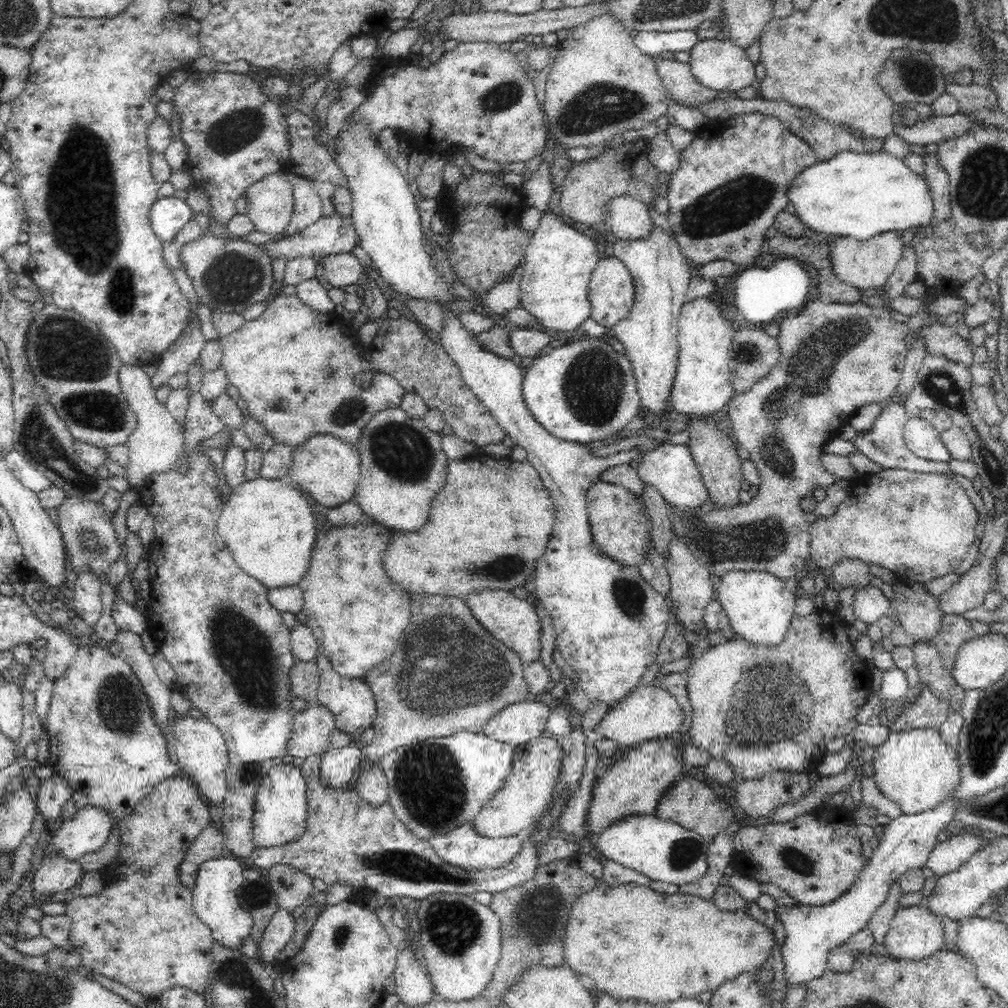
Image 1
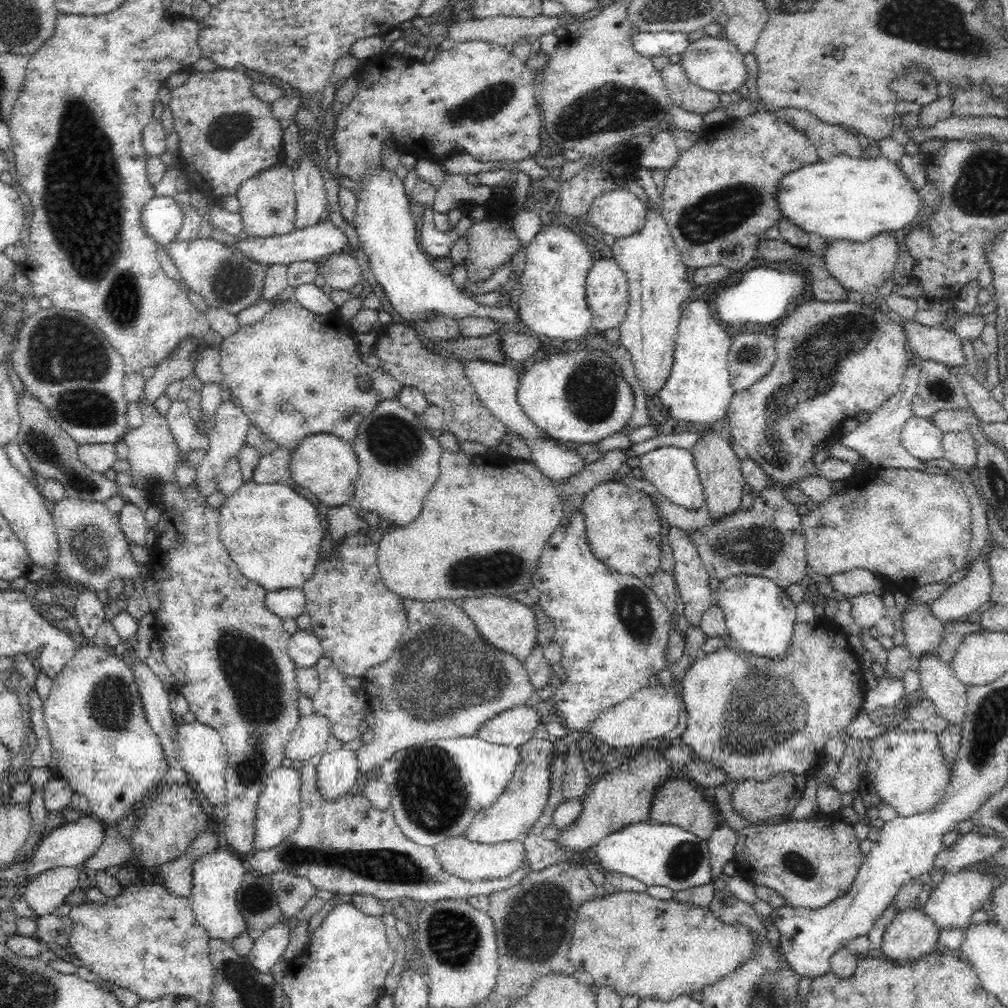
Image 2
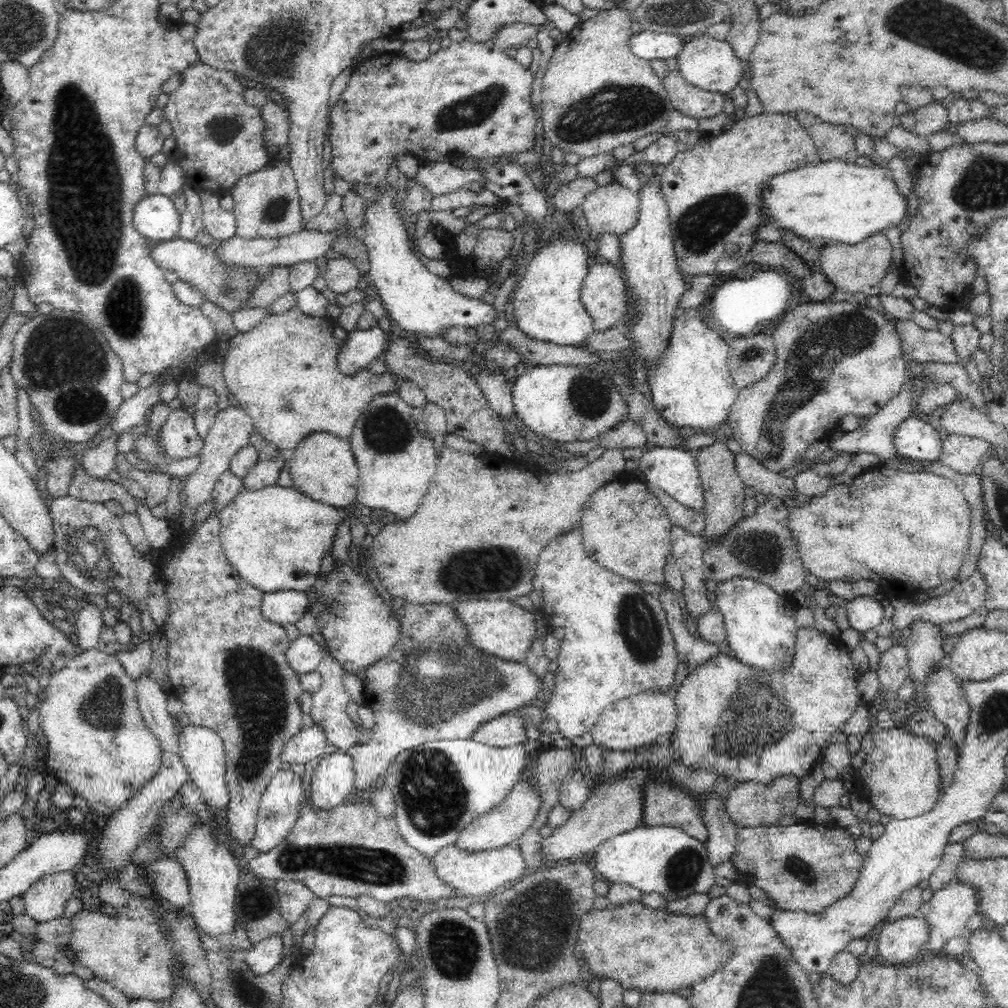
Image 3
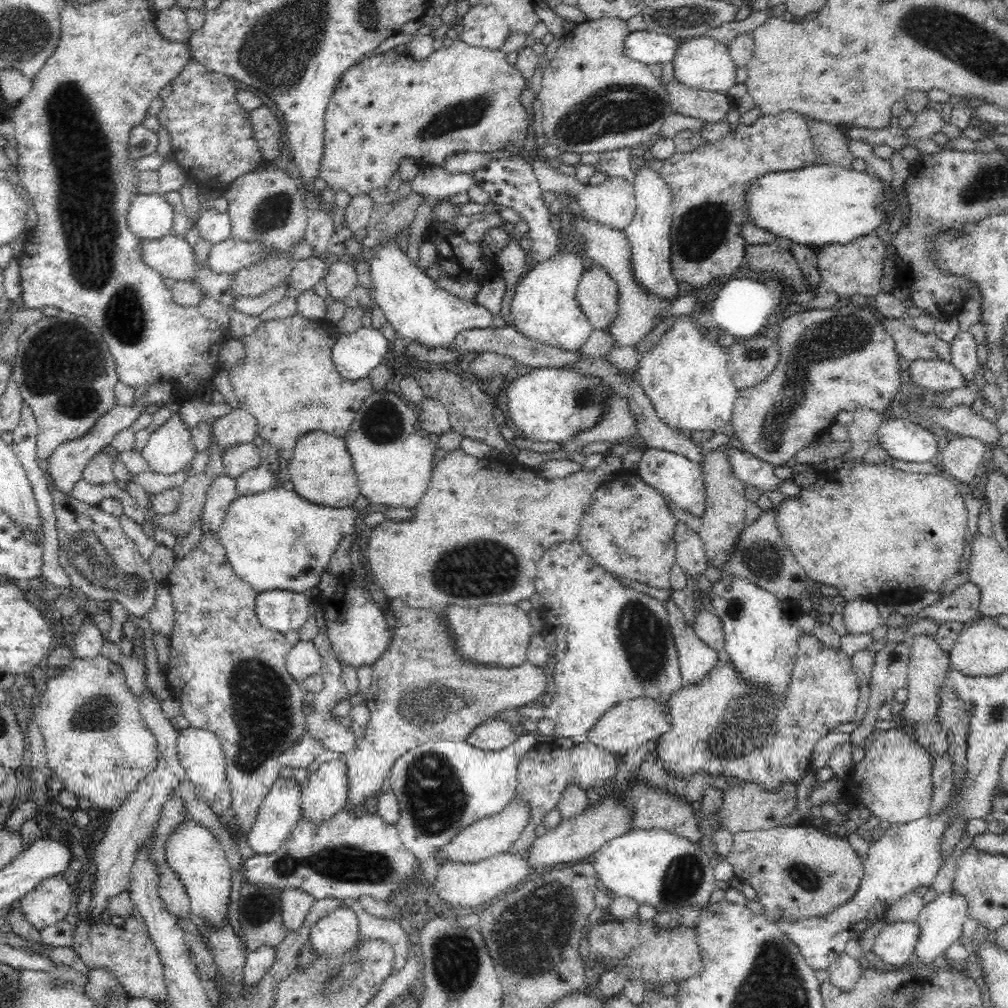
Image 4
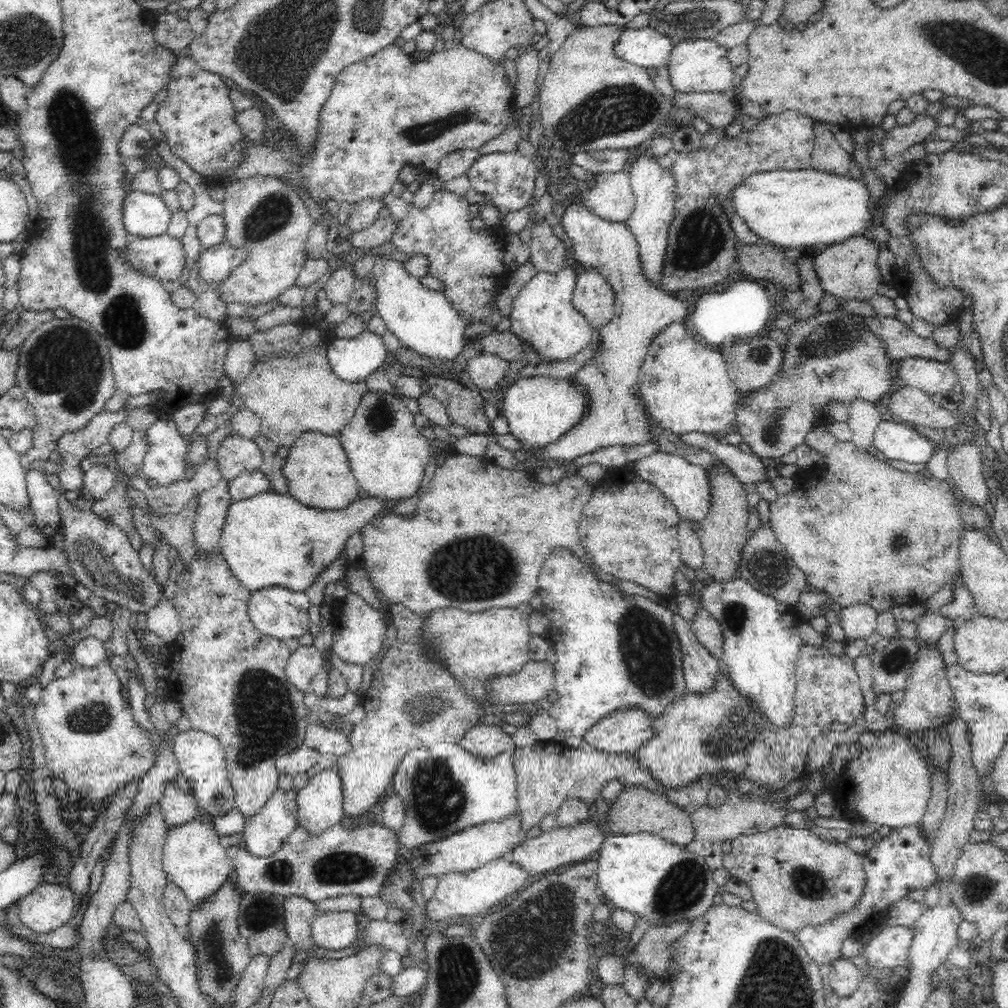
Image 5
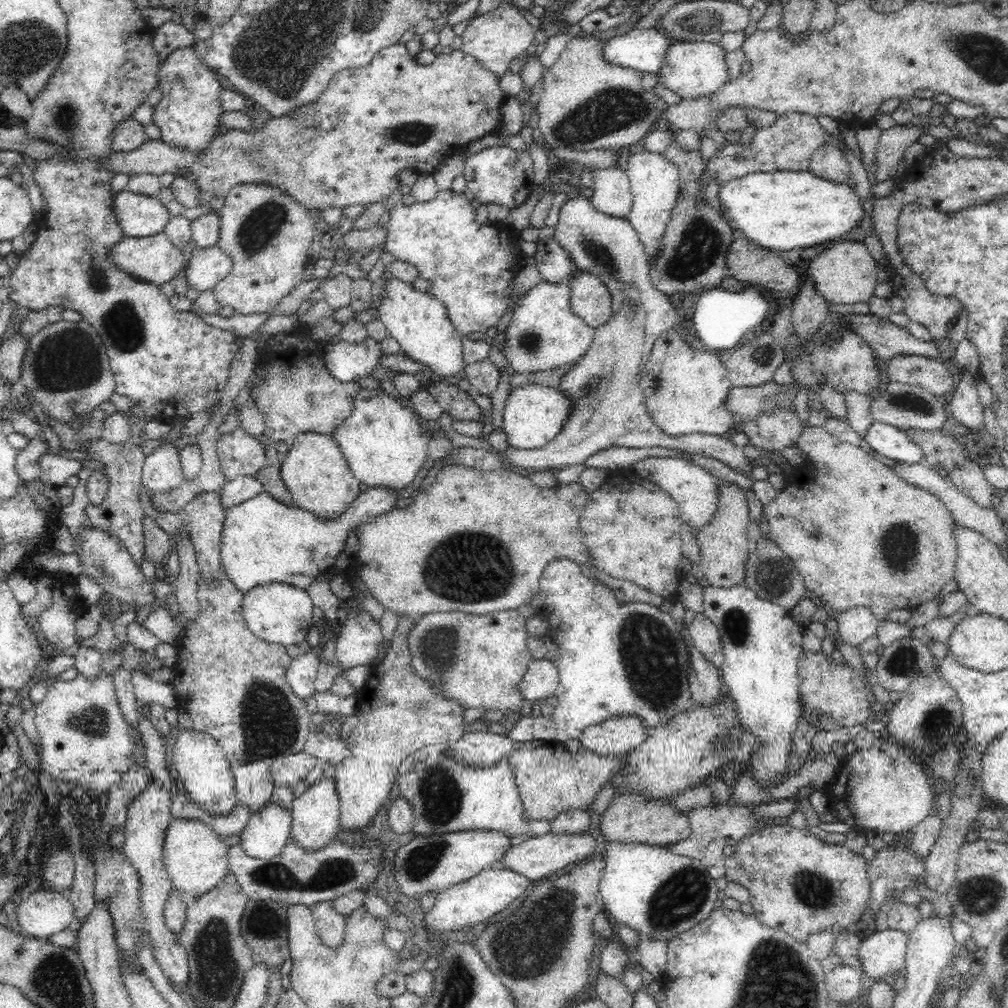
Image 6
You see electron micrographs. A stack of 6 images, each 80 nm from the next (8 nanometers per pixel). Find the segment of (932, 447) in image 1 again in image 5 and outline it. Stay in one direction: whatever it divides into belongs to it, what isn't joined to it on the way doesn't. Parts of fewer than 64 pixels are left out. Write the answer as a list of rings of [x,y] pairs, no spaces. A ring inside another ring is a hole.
[[[880,421],[872,434],[872,444],[890,460],[908,464],[927,464],[932,456],[932,443],[918,430],[904,423]]]

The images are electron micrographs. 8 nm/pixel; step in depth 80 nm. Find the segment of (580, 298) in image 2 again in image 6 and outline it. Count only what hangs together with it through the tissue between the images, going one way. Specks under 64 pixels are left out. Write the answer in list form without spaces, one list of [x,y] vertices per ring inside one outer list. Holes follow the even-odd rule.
[[[543,281],[538,286],[528,290],[523,295],[524,298],[518,302],[511,322],[504,331],[505,338],[500,348],[514,374],[534,374],[534,372],[546,372],[546,370],[558,370],[558,368],[564,368],[564,366],[574,366],[590,348],[595,329],[572,313],[569,304],[569,291],[569,282],[562,282],[562,284],[555,286]]]

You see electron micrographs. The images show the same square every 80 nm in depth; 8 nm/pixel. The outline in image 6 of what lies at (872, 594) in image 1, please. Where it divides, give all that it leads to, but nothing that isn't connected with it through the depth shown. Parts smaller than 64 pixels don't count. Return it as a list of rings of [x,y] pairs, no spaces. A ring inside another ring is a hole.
[[[855,606],[842,611],[837,619],[837,636],[844,644],[858,646],[877,634],[879,620],[866,607]]]

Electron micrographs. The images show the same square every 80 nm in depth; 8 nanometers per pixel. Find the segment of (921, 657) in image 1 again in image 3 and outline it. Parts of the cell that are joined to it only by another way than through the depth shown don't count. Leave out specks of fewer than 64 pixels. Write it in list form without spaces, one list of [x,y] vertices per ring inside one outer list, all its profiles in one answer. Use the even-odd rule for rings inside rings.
[[[948,667],[936,669],[927,680],[925,688],[930,708],[935,718],[945,726],[956,753],[964,747],[971,709],[964,689]]]

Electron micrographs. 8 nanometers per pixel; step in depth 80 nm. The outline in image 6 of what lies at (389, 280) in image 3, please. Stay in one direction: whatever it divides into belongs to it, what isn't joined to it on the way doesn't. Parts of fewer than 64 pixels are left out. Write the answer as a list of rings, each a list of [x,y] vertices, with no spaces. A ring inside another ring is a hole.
[[[398,279],[386,284],[378,306],[379,319],[387,335],[398,342],[400,352],[415,363],[428,367],[440,380],[464,377],[466,362],[463,355],[462,336],[446,317],[446,307],[434,296],[415,292],[408,284]]]

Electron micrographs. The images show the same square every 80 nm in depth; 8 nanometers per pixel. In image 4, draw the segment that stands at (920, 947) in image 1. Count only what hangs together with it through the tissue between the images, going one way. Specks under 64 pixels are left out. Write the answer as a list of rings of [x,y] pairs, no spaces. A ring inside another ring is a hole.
[[[917,923],[887,924],[875,937],[871,952],[876,960],[886,964],[887,969],[899,969],[908,962],[908,956],[912,956],[918,936]]]

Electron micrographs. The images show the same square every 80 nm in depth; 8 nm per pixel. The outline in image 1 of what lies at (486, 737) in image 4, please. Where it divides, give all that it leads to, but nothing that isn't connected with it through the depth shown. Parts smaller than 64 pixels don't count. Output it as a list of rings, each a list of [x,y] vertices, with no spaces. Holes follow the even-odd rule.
[[[531,698],[500,710],[483,727],[483,736],[513,748],[539,737],[551,714],[543,703]]]

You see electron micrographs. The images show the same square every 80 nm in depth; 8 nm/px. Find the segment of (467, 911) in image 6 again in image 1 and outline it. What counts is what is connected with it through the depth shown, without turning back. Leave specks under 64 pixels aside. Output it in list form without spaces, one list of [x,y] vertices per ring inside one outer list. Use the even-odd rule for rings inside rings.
[[[466,823],[448,832],[448,834],[438,834],[432,838],[429,844],[433,847],[435,854],[448,865],[464,869],[464,871],[483,871],[484,869],[501,869],[512,859],[515,859],[523,848],[523,836],[510,836],[508,838],[500,838],[489,840],[476,835],[474,825]]]

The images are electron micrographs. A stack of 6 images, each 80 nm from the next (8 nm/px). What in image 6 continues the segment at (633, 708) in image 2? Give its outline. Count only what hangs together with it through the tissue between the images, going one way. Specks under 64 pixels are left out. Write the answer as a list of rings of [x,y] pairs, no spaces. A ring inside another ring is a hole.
[[[616,716],[586,728],[578,741],[586,751],[602,757],[626,755],[646,740],[645,730],[638,718]]]

